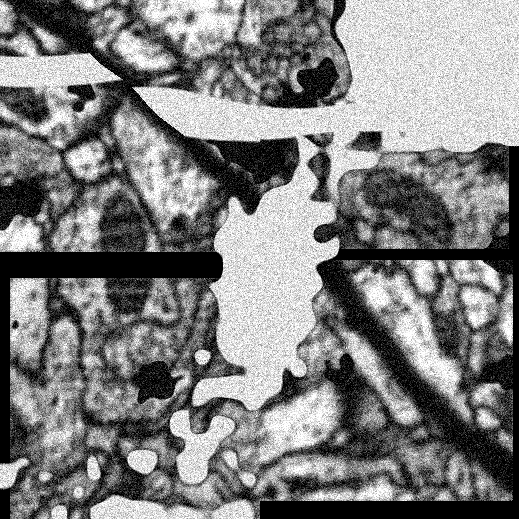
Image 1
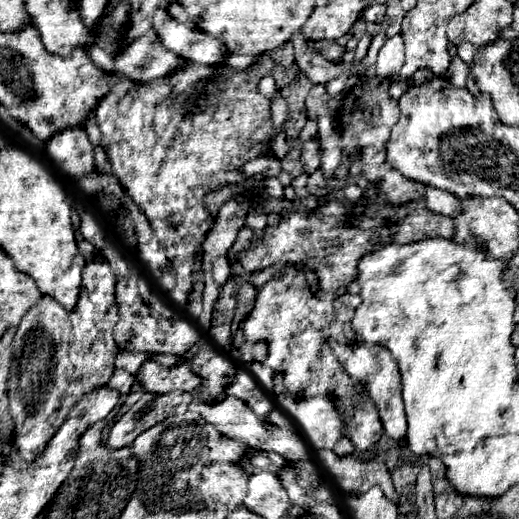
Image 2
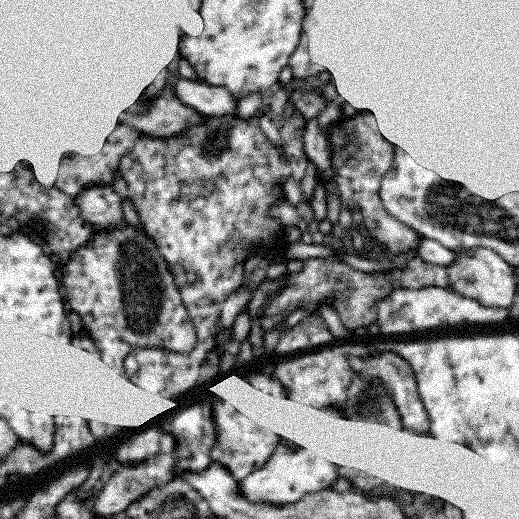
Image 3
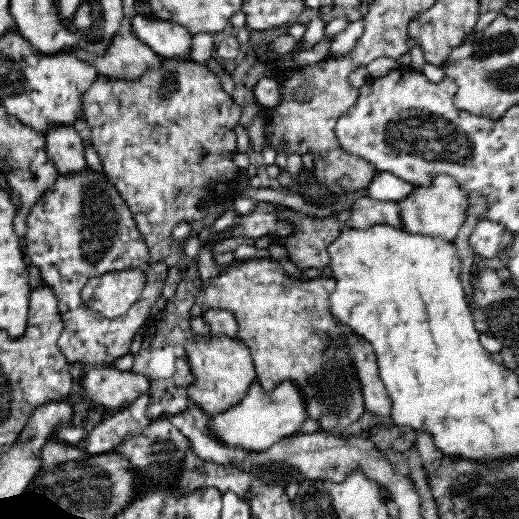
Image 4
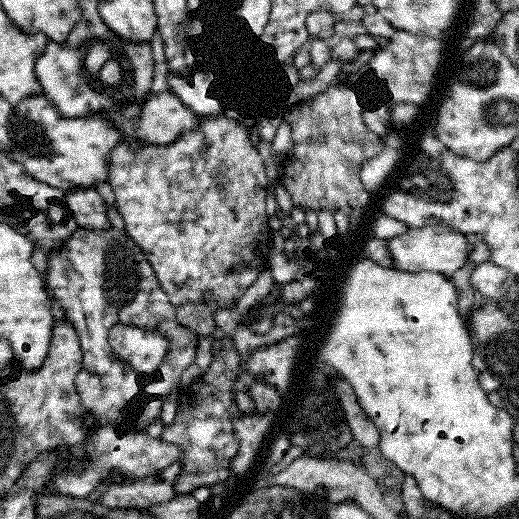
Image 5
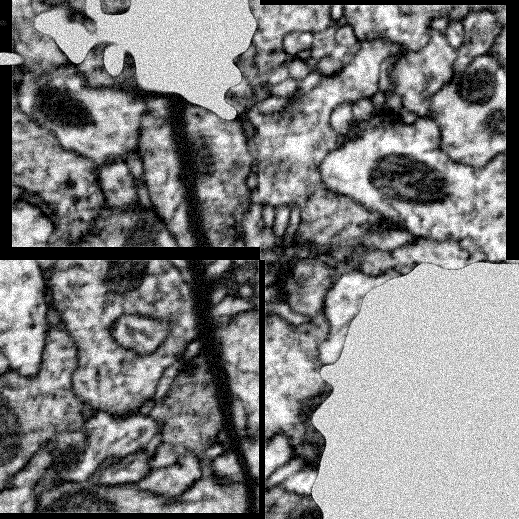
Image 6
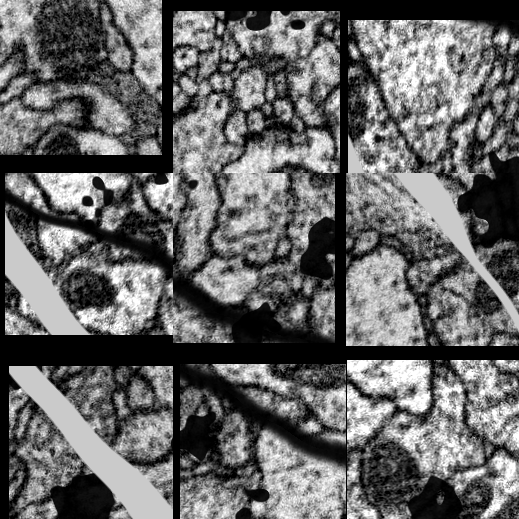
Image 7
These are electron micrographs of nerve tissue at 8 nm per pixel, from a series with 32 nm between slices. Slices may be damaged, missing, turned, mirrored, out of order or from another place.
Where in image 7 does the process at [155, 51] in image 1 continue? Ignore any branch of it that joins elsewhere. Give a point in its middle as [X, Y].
[226, 278]

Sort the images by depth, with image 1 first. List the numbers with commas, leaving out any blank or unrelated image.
1, 2, 3, 4, 5, 6, 7

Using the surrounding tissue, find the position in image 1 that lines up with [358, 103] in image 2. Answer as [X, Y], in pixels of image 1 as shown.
[289, 145]

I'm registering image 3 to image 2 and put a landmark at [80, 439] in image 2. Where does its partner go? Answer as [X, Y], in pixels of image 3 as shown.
[59, 504]

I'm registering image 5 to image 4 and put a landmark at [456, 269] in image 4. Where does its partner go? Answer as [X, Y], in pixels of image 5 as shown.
[455, 305]

